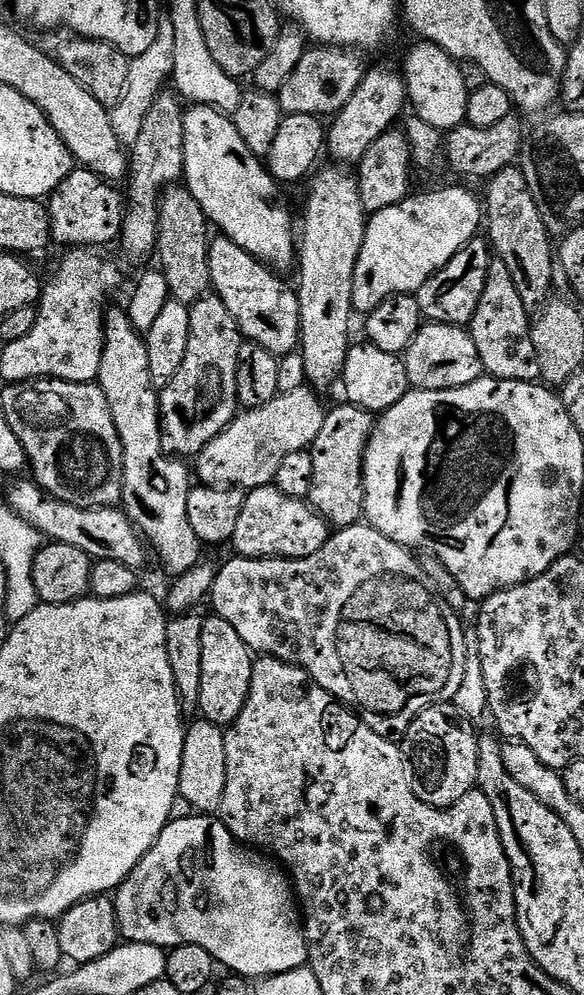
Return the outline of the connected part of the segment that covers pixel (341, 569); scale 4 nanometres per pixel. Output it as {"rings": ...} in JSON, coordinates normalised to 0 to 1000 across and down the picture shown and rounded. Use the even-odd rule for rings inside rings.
{"rings":[[[618,525],[570,534],[562,544],[538,557],[509,563],[426,563],[423,559],[404,559],[384,568],[375,568],[370,583],[363,586],[360,604],[361,614],[380,620],[401,633],[408,633],[408,641],[421,645],[421,649],[433,656],[467,659],[485,667],[500,667],[515,671],[531,683],[536,683],[551,693],[558,693],[580,707],[608,715],[610,719],[623,725],[634,734],[640,734],[651,740],[676,741],[676,736],[697,737],[699,731],[719,721],[733,712],[745,708],[765,709],[779,705],[784,697],[784,689],[791,689],[791,677],[798,677],[798,645],[795,644],[796,628],[788,620],[777,617],[777,613],[757,601],[757,597],[740,588],[740,583],[719,568],[717,562],[690,547],[676,547],[668,541],[654,538],[646,531],[639,531],[628,525]]]}

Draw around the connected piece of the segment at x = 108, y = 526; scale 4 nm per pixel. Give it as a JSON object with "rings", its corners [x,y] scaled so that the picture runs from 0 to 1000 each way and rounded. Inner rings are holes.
{"rings":[[[53,481],[41,482],[17,498],[17,506],[41,523],[48,523],[87,544],[134,549],[164,563],[205,563],[216,569],[245,572],[250,547],[211,514],[187,511],[128,511],[92,503]]]}

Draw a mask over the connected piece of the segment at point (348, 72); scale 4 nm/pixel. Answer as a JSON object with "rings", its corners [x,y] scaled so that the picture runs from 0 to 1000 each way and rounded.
{"rings":[[[548,46],[529,47],[517,54],[517,62],[510,62],[503,74],[490,78],[490,83],[476,93],[479,110],[488,117],[531,115],[550,119],[568,119],[591,109],[599,98],[606,98],[606,90],[613,90],[623,77],[625,65],[608,64],[606,61],[594,60],[580,54],[589,55],[575,50],[557,50]]]}

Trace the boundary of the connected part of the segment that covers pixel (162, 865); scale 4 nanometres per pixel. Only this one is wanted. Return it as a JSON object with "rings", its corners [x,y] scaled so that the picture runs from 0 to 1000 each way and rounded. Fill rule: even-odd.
{"rings":[[[322,819],[329,820],[288,825],[260,853],[197,897],[211,944],[229,949],[276,951],[342,949],[372,970],[384,972],[385,969],[392,978],[426,983],[474,981],[522,972],[527,969],[527,942],[495,877],[457,859],[413,848],[384,825],[368,819]]]}

